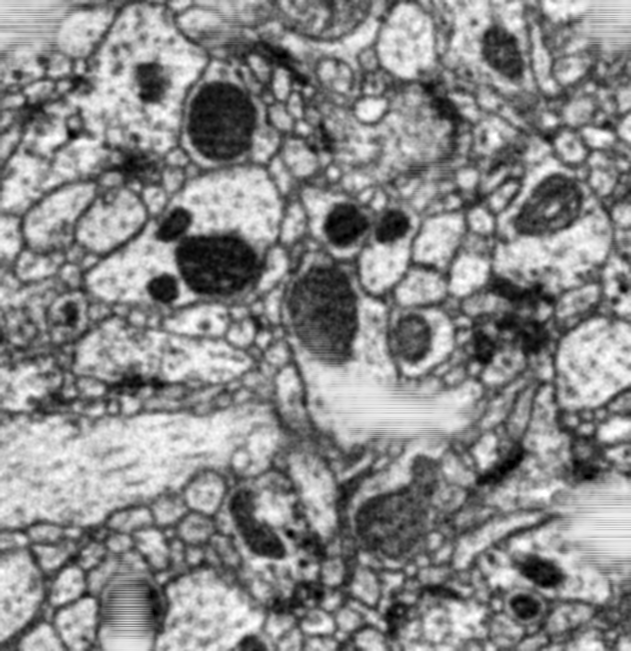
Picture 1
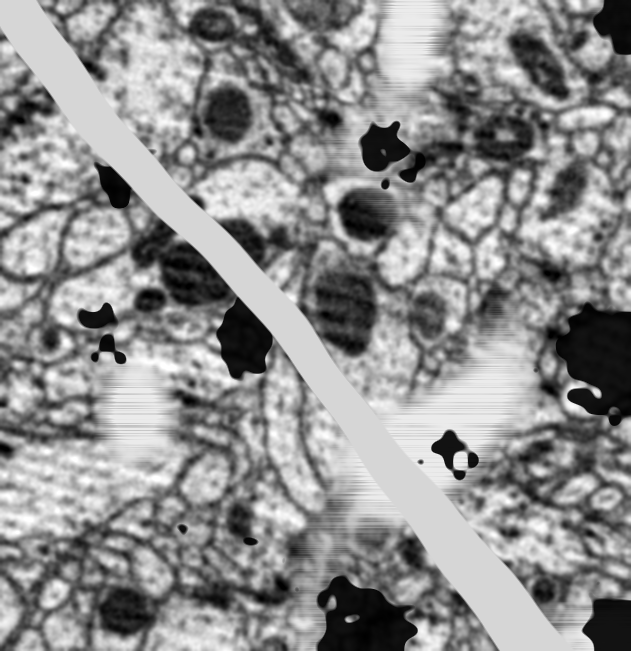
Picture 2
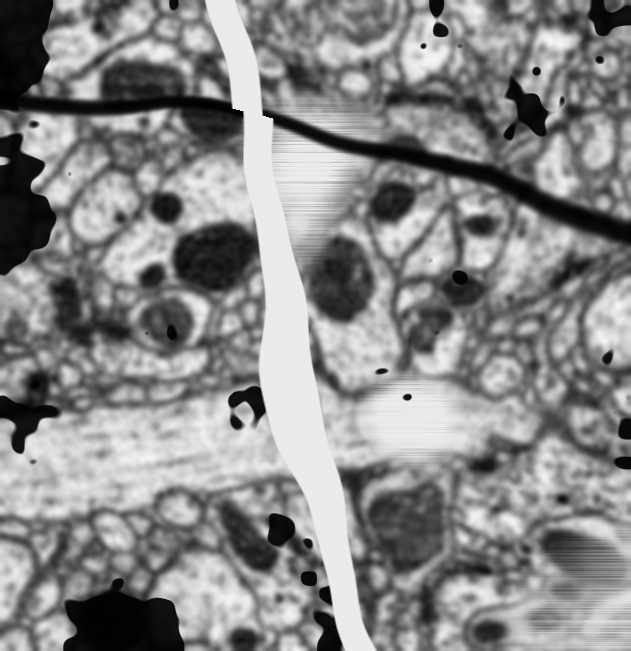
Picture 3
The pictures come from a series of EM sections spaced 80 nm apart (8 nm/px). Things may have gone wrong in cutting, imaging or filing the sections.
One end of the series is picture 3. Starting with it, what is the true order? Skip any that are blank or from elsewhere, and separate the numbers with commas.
3, 1, 2

